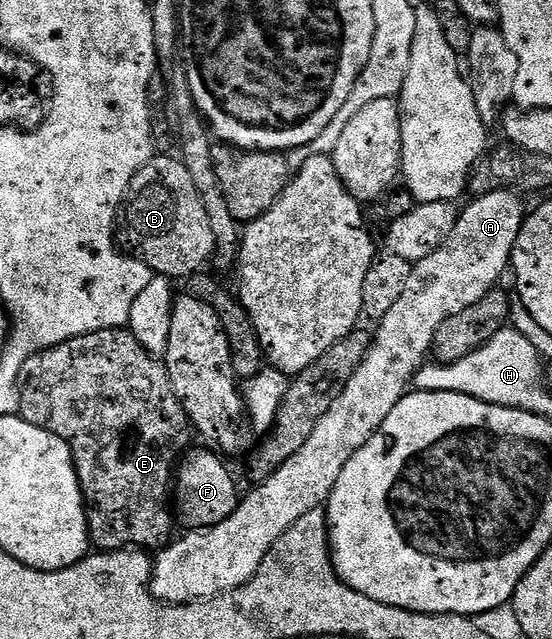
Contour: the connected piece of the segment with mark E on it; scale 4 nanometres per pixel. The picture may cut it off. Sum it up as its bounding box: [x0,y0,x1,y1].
[18,327,193,552]

